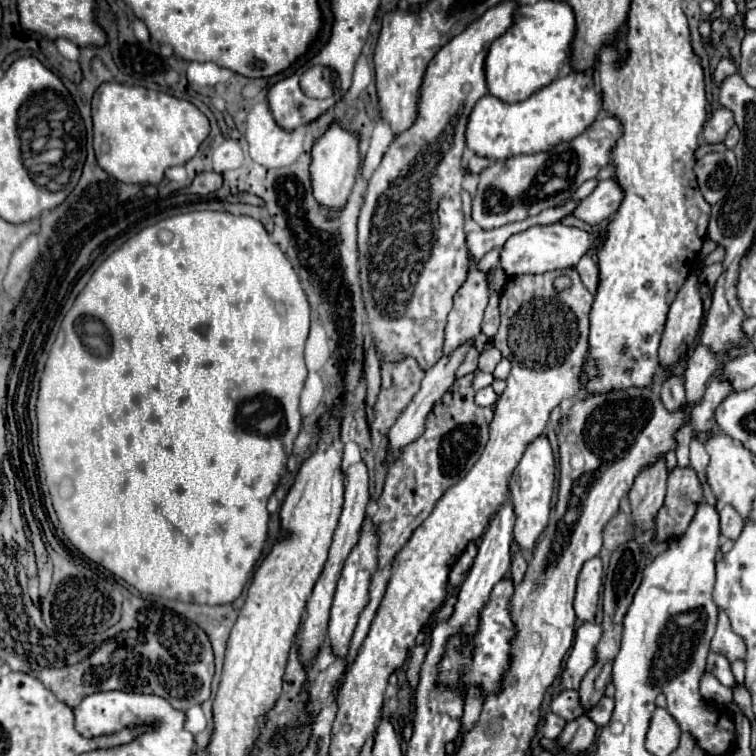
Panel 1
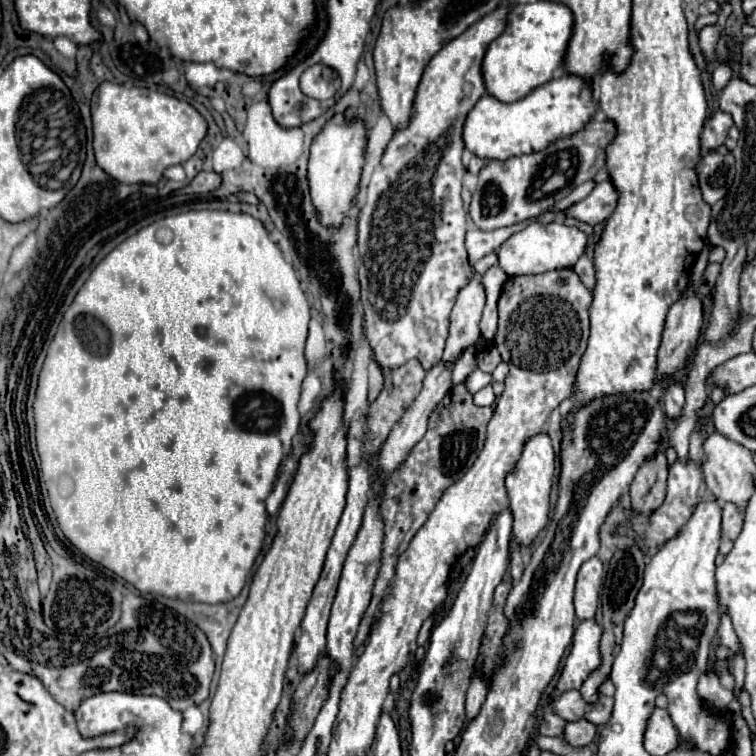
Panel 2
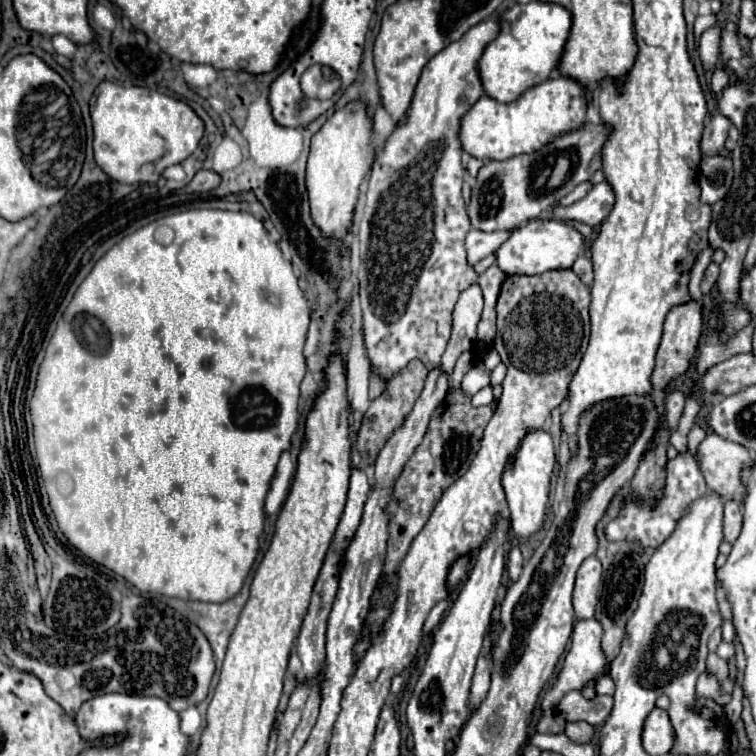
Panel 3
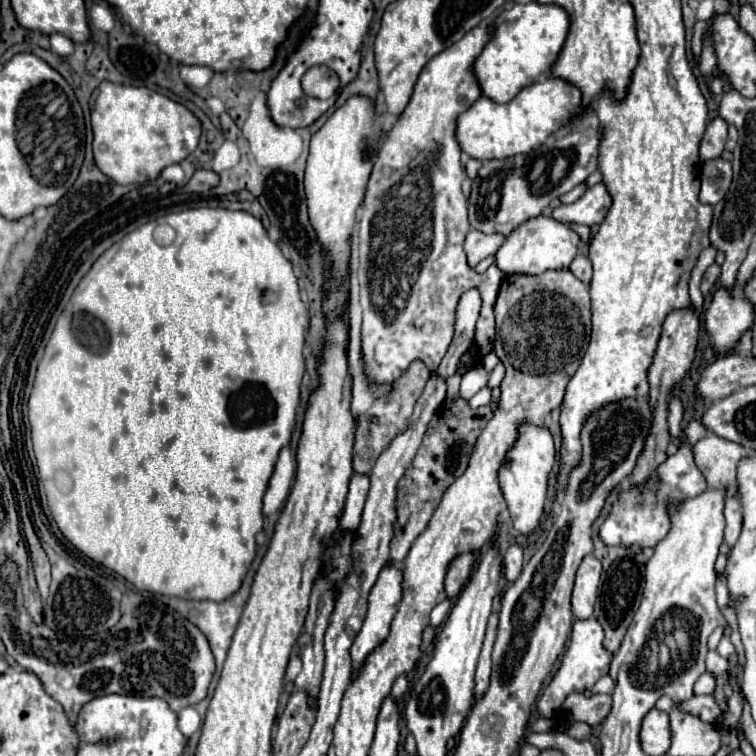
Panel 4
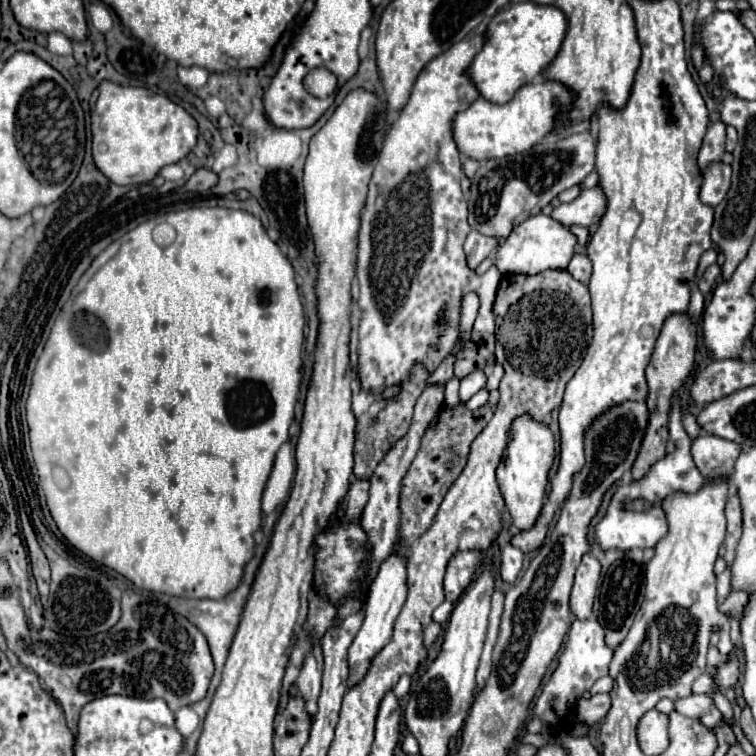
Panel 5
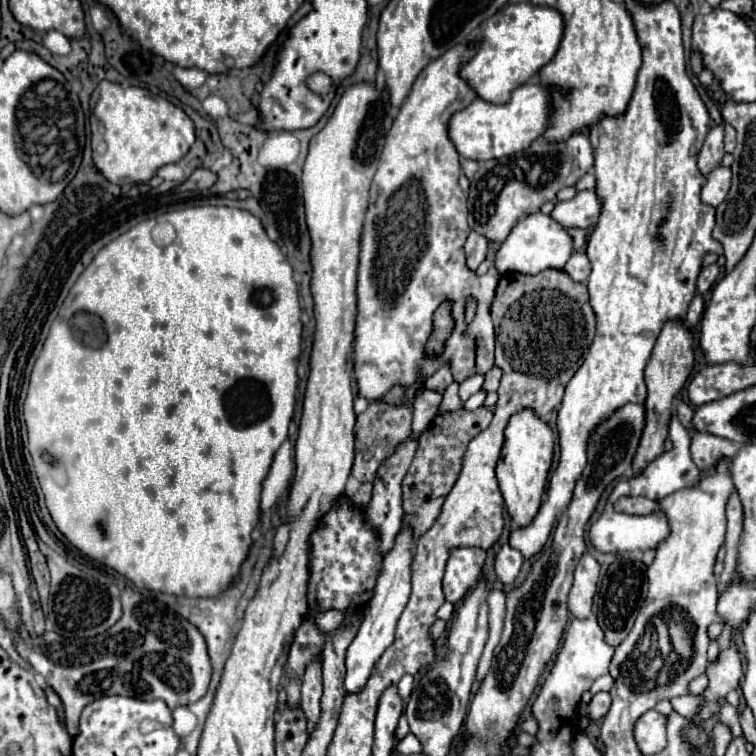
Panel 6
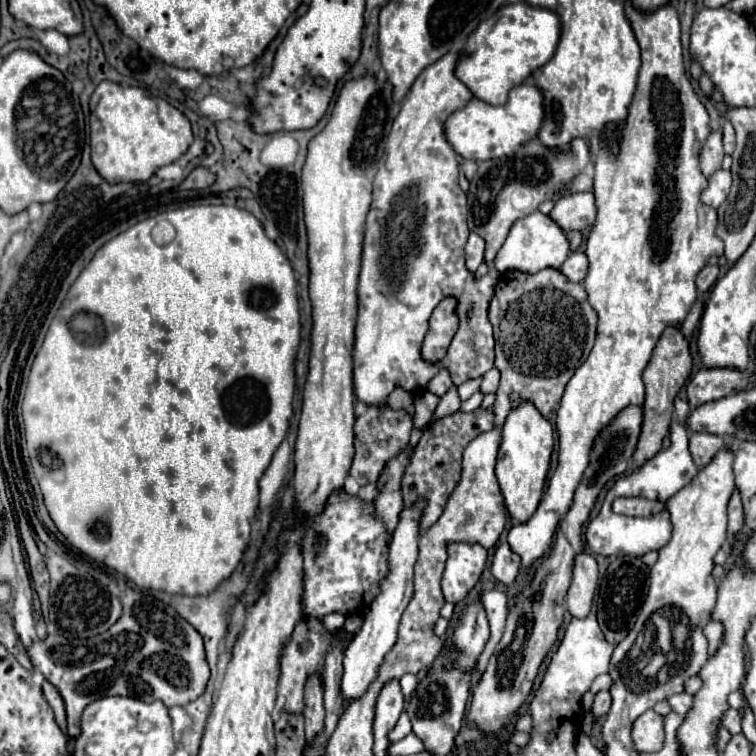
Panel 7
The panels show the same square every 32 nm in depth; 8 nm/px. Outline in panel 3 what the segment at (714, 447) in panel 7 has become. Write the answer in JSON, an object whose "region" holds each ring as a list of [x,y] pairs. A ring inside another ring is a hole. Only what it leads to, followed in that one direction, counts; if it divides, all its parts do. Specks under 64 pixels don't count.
{"region":[[[710,432],[698,446],[696,462],[712,492],[718,492],[724,500],[742,502],[746,490],[740,480],[744,464],[752,464],[750,452],[742,444],[730,442]]]}

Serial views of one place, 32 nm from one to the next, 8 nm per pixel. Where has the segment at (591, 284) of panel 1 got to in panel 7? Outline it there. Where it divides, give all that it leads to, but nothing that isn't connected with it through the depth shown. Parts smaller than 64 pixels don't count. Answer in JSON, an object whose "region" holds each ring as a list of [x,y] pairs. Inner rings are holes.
{"region":[[[572,252],[566,262],[560,266],[560,272],[570,280],[570,282],[582,282],[588,270],[588,260],[584,252]]]}

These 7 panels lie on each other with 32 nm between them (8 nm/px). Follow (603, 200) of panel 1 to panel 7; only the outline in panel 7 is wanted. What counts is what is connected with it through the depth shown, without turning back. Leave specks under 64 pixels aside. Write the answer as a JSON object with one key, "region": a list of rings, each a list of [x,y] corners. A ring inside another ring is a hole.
{"region":[[[578,192],[560,198],[552,212],[550,218],[562,228],[564,234],[570,230],[584,230],[590,228],[596,220],[596,204],[594,204],[594,194],[592,192]]]}

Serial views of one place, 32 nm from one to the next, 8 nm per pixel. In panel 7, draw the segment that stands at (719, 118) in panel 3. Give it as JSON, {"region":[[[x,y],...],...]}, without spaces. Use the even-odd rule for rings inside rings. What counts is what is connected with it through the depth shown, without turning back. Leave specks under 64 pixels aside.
{"region":[[[712,132],[700,152],[700,170],[706,178],[710,178],[722,166],[724,150],[722,150],[722,134]]]}

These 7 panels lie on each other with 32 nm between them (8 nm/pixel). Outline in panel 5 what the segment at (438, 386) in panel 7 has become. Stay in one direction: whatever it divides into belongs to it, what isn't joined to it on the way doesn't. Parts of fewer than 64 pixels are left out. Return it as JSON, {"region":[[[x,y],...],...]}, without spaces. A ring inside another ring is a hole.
{"region":[[[454,354],[452,356],[448,356],[436,370],[434,370],[434,374],[430,374],[428,376],[428,384],[442,384],[442,386],[446,386],[446,382],[452,378],[452,368],[454,368]]]}

